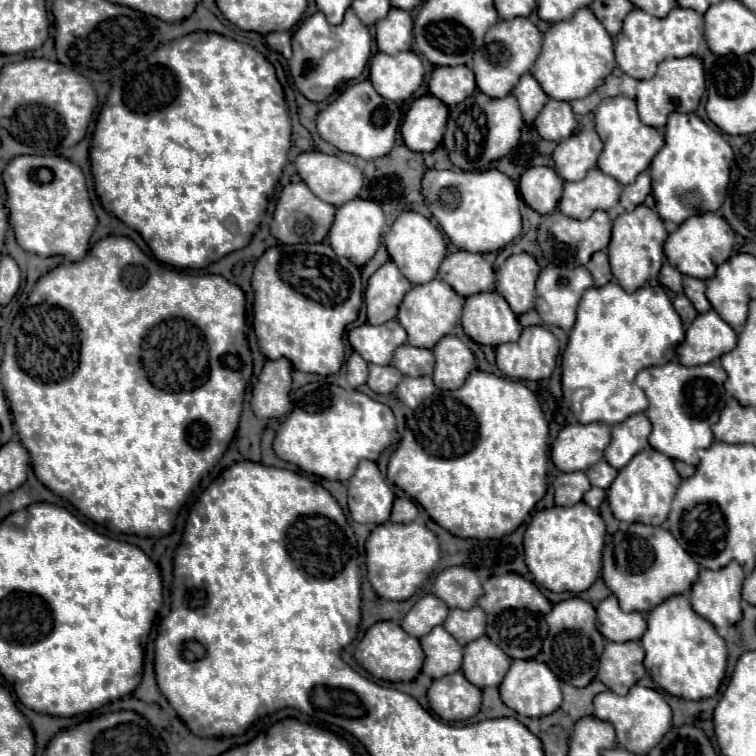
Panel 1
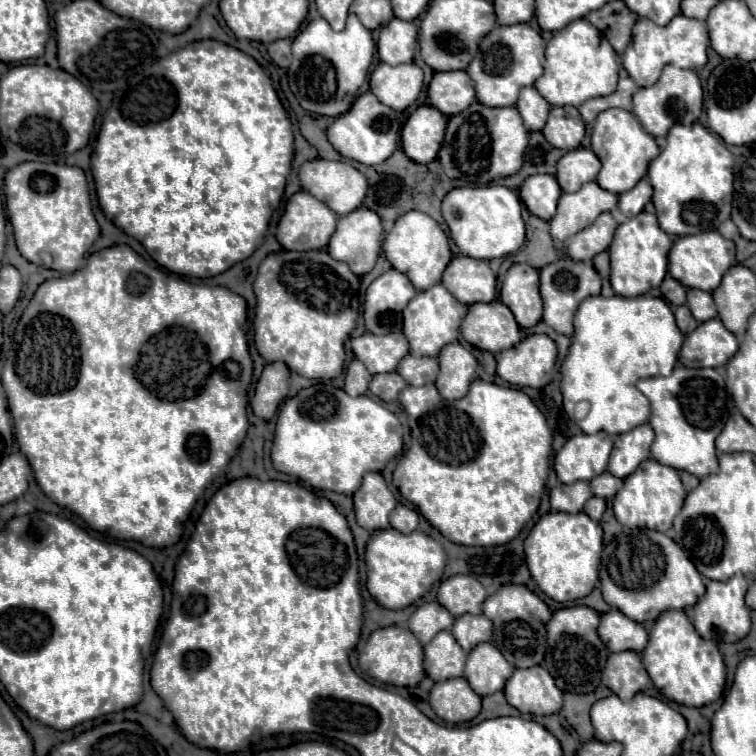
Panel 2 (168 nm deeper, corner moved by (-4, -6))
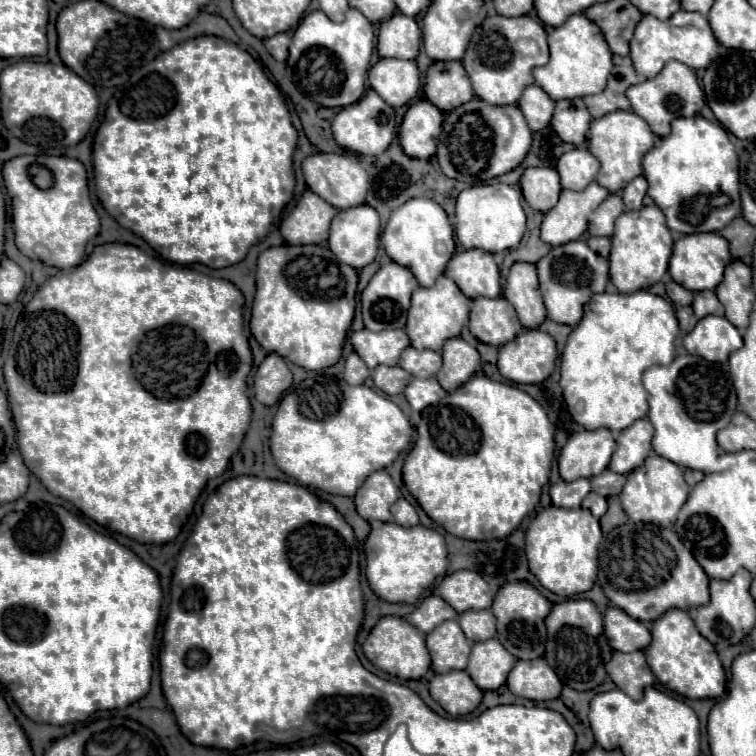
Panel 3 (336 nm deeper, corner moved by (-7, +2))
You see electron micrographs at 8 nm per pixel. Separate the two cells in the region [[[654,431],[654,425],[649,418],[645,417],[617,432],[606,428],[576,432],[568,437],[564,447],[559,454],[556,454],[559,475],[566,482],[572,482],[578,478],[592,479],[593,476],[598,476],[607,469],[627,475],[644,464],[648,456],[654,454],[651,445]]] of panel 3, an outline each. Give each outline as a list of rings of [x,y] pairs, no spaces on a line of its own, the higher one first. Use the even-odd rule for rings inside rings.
[[[645,417],[636,420],[624,430],[614,432],[616,447],[608,469],[627,475],[644,464],[644,460],[654,454],[651,445],[654,431],[654,425]]]
[[[606,428],[576,432],[556,454],[559,475],[566,482],[598,476],[608,469],[615,447],[614,432]]]

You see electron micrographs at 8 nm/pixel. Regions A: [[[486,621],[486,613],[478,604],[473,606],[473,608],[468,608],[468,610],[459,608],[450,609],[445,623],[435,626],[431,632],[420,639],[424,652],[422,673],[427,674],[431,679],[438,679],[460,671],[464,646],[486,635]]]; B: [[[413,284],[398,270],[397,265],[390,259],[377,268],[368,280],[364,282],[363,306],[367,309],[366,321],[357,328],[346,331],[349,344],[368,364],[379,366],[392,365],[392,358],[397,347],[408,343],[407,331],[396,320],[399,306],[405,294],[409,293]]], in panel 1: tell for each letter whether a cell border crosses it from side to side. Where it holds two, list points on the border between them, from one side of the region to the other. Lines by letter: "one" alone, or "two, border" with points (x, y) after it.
A: two, border (442, 624), (452, 636), (463, 647)
B: two, border (395, 319), (389, 319), (379, 324), (365, 322)

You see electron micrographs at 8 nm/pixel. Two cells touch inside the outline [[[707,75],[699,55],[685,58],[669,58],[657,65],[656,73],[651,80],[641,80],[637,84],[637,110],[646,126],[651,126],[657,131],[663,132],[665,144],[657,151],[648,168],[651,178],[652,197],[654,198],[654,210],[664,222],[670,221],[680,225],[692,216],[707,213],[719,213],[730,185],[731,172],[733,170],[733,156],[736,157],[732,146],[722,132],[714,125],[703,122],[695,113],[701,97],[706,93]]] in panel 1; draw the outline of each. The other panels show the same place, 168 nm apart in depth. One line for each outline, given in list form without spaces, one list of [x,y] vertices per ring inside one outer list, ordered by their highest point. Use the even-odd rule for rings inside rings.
[[[699,55],[661,61],[651,80],[641,80],[637,84],[637,96],[634,96],[634,99],[641,122],[663,132],[664,126],[668,122],[668,116],[673,111],[683,114],[695,113],[701,97],[706,93],[706,81],[707,75]]]
[[[673,111],[668,116],[663,135],[665,144],[657,151],[648,168],[651,178],[654,210],[664,222],[680,225],[692,216],[719,213],[730,185],[733,170],[732,146],[714,125],[703,122],[696,113]]]

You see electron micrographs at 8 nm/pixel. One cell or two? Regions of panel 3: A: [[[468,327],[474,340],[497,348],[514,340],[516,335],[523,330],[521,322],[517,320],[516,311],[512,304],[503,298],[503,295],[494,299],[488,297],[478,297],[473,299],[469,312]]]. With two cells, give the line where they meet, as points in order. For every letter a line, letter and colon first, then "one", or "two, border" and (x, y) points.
A: one

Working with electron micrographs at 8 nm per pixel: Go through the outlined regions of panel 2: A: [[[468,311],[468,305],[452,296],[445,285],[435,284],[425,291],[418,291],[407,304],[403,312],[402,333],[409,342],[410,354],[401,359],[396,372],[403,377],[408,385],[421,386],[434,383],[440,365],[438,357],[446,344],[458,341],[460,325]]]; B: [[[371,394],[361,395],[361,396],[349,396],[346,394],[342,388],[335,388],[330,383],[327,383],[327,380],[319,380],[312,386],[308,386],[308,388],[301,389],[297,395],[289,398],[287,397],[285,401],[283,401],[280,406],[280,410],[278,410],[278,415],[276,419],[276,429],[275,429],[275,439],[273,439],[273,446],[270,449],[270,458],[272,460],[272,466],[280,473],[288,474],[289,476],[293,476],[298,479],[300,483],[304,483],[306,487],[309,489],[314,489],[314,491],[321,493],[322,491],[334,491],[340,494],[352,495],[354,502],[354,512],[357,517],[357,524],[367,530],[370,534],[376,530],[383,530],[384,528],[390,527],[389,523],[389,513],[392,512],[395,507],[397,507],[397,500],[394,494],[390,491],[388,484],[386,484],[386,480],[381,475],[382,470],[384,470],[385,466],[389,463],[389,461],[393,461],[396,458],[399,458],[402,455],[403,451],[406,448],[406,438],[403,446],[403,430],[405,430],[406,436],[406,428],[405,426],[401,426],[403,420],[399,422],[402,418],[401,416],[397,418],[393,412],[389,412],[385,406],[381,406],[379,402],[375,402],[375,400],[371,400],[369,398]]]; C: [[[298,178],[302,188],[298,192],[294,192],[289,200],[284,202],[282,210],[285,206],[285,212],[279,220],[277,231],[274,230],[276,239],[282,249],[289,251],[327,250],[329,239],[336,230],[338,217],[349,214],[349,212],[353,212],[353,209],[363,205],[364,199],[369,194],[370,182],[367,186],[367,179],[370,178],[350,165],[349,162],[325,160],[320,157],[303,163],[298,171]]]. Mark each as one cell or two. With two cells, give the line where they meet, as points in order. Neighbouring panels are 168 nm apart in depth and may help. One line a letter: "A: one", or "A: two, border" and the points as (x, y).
A: two, border (410, 354), (424, 355), (437, 357)
B: two, border (380, 473), (378, 471), (367, 471), (362, 476), (359, 487), (351, 494)
C: two, border (301, 189), (305, 189), (320, 199), (339, 215)

